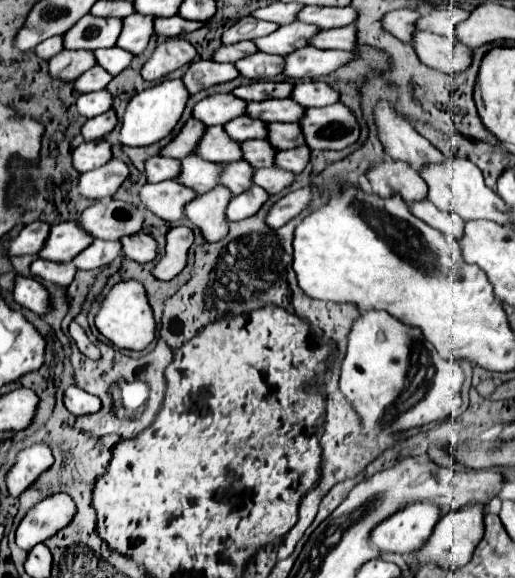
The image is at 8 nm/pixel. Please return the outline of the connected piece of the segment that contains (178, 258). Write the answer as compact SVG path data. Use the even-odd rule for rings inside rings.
M174 227L166 235L166 255L158 259L154 267L154 277L156 279L174 279L188 263L188 251L194 243L194 229L190 227Z

